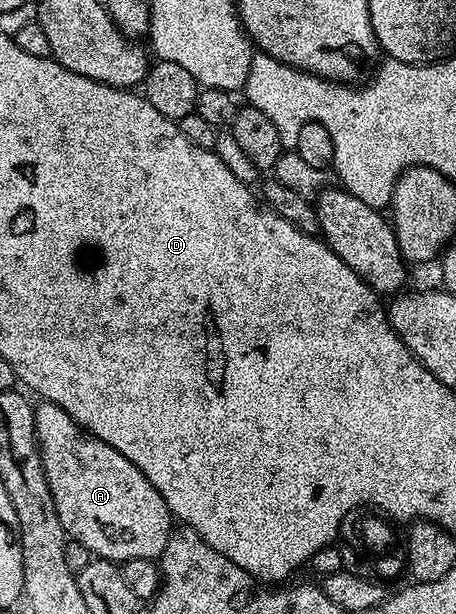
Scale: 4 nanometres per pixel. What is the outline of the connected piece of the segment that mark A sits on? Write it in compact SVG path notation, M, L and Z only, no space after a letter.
M39 402L35 409L35 440L39 443L39 457L45 470L47 488L53 494L53 506L61 526L67 531L70 539L81 542L91 551L92 557L112 562L124 562L131 559L154 561L163 555L169 542L173 527L171 511L165 506L165 498L113 446L101 442L89 432L84 432L65 410L56 404Z

